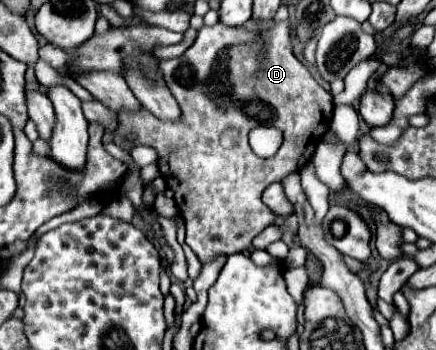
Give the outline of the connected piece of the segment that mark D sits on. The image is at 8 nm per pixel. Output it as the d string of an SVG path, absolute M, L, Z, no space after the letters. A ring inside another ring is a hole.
M249 19L239 27L227 27L223 23L201 27L191 49L181 57L161 61L161 73L183 111L181 123L161 123L145 109L141 109L141 115L119 115L121 127L115 143L127 151L135 145L149 145L159 151L159 171L175 193L175 203L187 227L185 243L197 253L201 263L219 253L241 253L251 247L255 235L275 223L277 215L263 203L261 195L271 183L297 171L289 170L289 159L296 159L292 160L294 163L301 159L302 150L311 147L311 141L315 143L327 133L333 113L333 95L329 89L321 87L311 71L295 57L289 21L275 19ZM259 125L283 129L283 145L275 157L261 159L251 151L249 131ZM129 131L137 135L133 143L125 143L121 139Z

